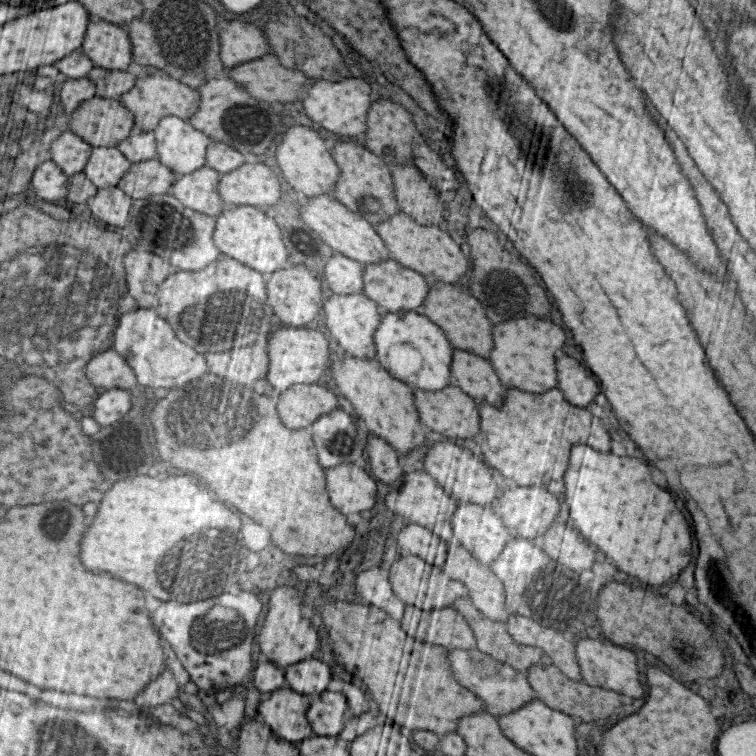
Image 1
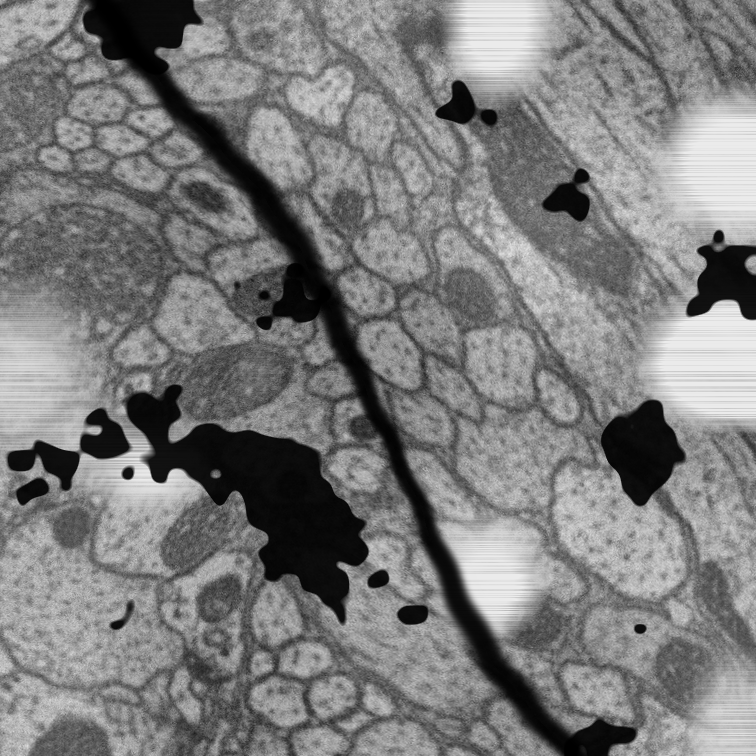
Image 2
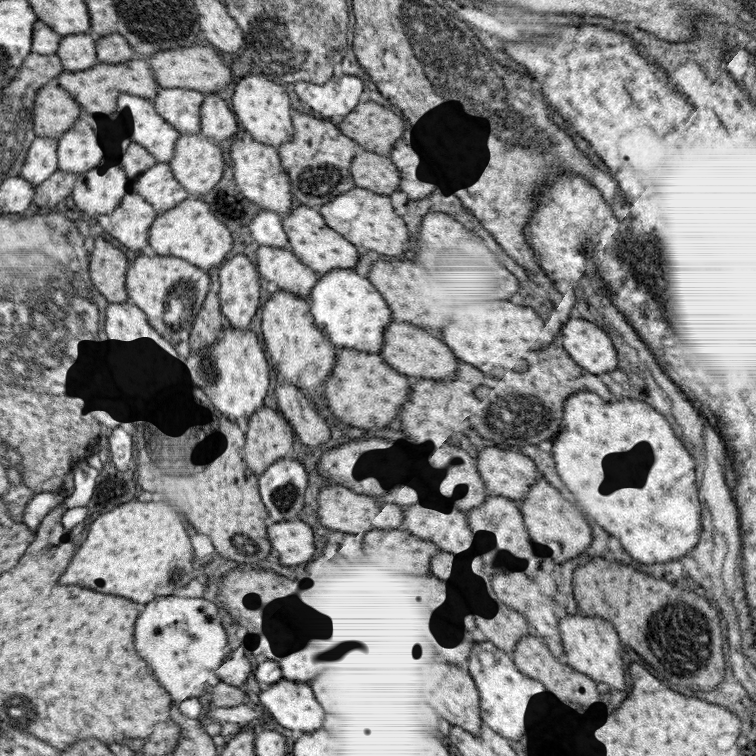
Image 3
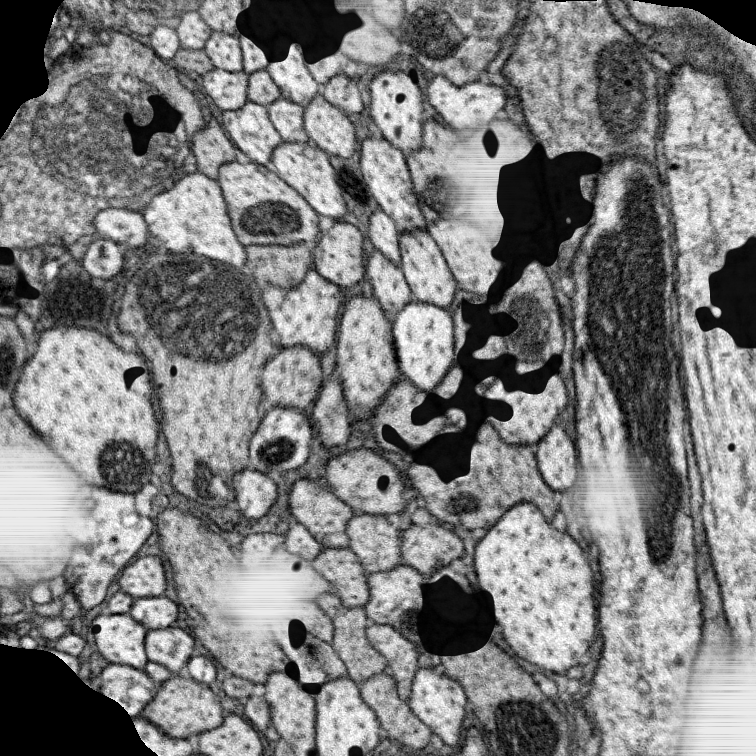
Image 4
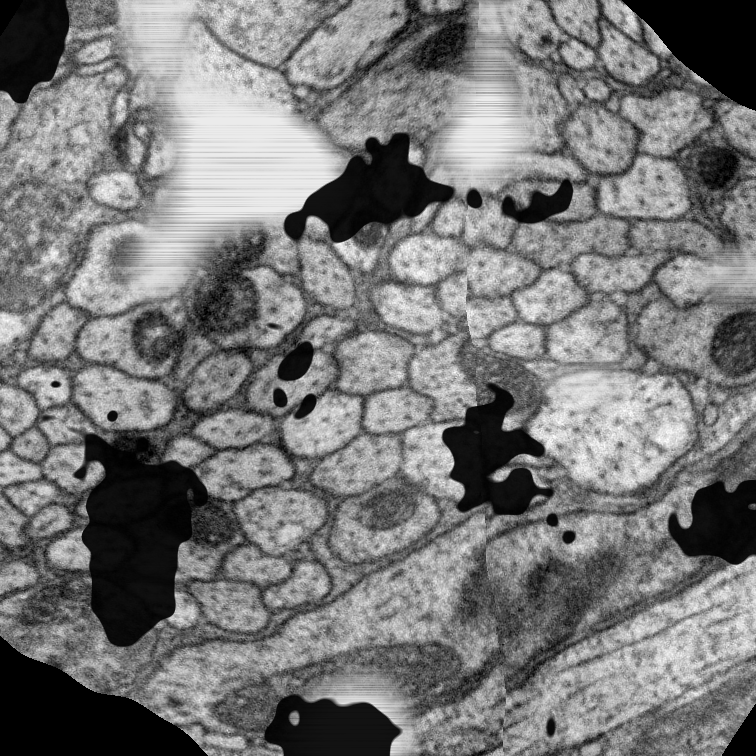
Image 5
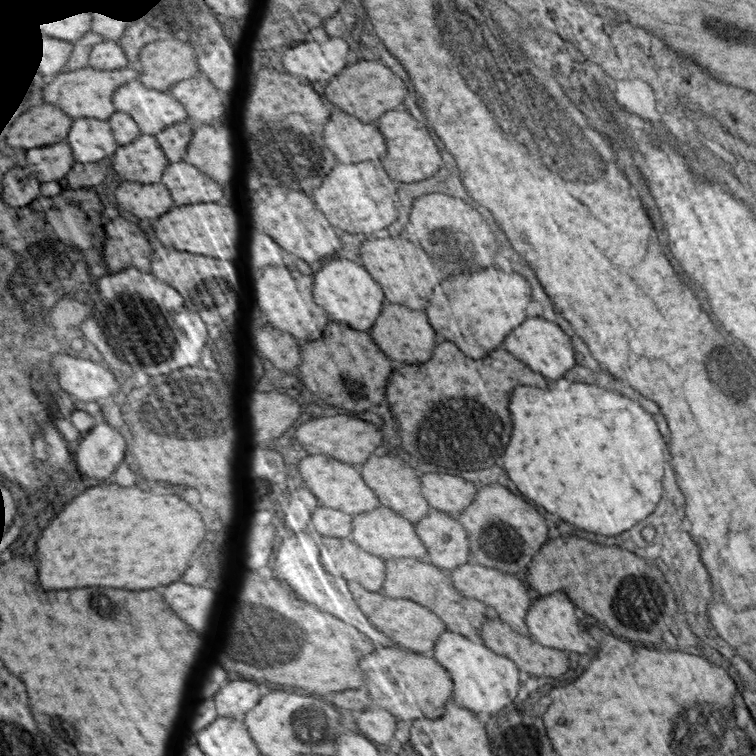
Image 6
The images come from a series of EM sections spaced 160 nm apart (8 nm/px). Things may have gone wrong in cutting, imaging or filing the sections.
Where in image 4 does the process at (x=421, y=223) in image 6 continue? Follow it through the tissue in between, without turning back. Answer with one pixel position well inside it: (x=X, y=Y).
(x=527, y=300)

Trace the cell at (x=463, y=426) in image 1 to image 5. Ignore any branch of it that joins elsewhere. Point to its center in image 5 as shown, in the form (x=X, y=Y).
(x=370, y=362)

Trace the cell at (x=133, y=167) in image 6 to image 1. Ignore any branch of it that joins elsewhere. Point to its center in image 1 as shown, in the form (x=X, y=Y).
(x=113, y=206)

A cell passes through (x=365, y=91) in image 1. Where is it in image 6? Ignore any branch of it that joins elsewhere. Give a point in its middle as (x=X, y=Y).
(x=312, y=61)

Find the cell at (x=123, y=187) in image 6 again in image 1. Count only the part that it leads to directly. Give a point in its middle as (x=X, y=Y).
(x=182, y=237)

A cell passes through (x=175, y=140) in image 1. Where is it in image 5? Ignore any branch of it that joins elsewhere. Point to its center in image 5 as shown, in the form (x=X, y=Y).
(x=8, y=469)

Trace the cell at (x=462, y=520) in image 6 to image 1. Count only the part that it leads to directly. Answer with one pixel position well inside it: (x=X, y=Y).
(x=560, y=545)

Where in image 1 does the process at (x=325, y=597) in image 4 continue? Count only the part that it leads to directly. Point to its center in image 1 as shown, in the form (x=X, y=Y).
(x=492, y=639)

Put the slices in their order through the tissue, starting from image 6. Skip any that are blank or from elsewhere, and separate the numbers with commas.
6, 5, 3, 4, 2, 1

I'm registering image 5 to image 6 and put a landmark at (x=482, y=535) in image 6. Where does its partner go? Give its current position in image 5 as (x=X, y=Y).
(x=562, y=319)

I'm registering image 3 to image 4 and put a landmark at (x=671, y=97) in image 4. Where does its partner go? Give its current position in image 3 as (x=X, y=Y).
(x=478, y=29)

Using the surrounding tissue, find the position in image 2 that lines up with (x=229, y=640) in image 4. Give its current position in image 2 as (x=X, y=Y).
(x=397, y=667)

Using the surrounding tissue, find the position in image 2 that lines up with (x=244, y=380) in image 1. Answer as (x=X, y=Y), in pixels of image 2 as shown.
(x=287, y=354)

